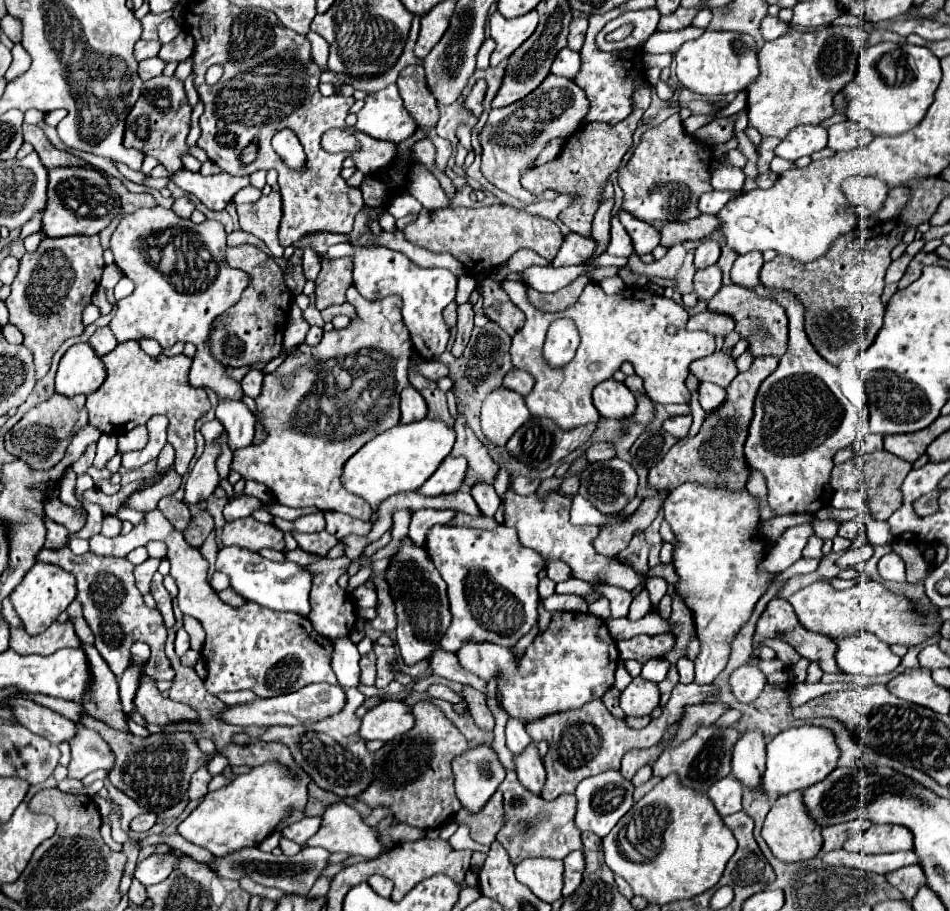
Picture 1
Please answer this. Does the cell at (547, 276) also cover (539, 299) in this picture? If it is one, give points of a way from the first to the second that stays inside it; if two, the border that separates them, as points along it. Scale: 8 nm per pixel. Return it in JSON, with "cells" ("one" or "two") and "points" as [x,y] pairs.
{"cells":"two","points":[[530,287],[539,292],[553,293],[568,286],[582,273],[587,273]]}

